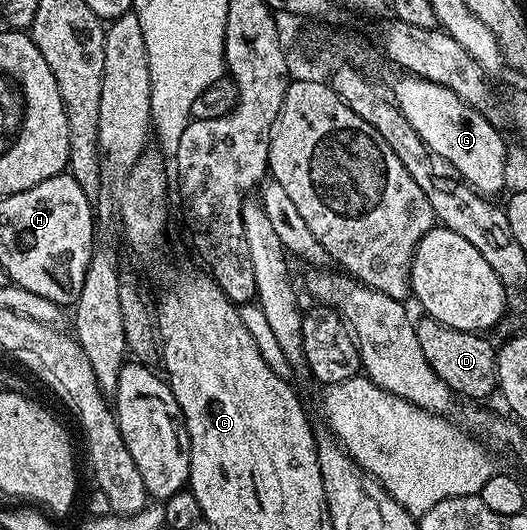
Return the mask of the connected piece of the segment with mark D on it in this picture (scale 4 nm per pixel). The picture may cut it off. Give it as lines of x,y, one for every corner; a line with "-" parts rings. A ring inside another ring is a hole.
429,317
419,318
414,332
432,373
436,373
455,396
462,398
463,395
466,401
486,401
482,399
498,391
498,352
495,344
486,340
485,334
452,329

